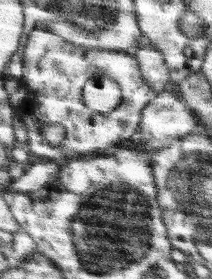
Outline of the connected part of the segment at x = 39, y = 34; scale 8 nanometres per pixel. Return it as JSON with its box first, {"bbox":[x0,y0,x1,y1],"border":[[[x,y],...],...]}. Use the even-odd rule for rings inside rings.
{"bbox":[18,29,156,163],"border":[[[34,29],[30,32],[25,49],[22,67],[24,73],[20,81],[24,79],[28,97],[18,109],[28,129],[28,147],[32,155],[36,153],[40,157],[66,163],[70,159],[76,159],[78,155],[108,151],[136,133],[144,109],[156,99],[156,91],[146,83],[134,54],[108,49],[82,49],[70,45],[70,41],[46,29]],[[104,77],[118,83],[122,93],[122,102],[108,115],[100,115],[100,112],[88,108],[82,99],[84,85]],[[48,123],[62,125],[65,135],[60,145],[50,145],[42,139],[40,129]]]}

